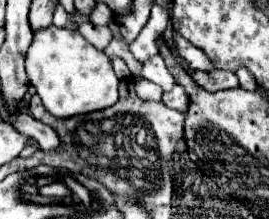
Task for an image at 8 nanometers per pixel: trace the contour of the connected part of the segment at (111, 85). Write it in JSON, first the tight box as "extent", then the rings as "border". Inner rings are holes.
{"extent":[25,26,119,118],"border":[[[57,26],[37,30],[25,54],[25,70],[29,84],[37,90],[43,106],[57,118],[87,114],[117,102],[119,78],[115,76],[109,58],[77,30]]]}

